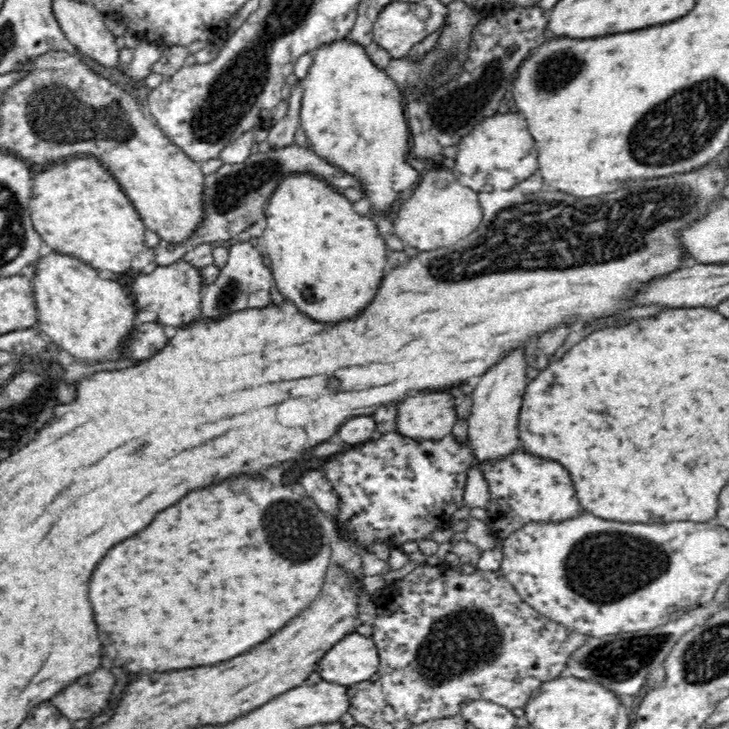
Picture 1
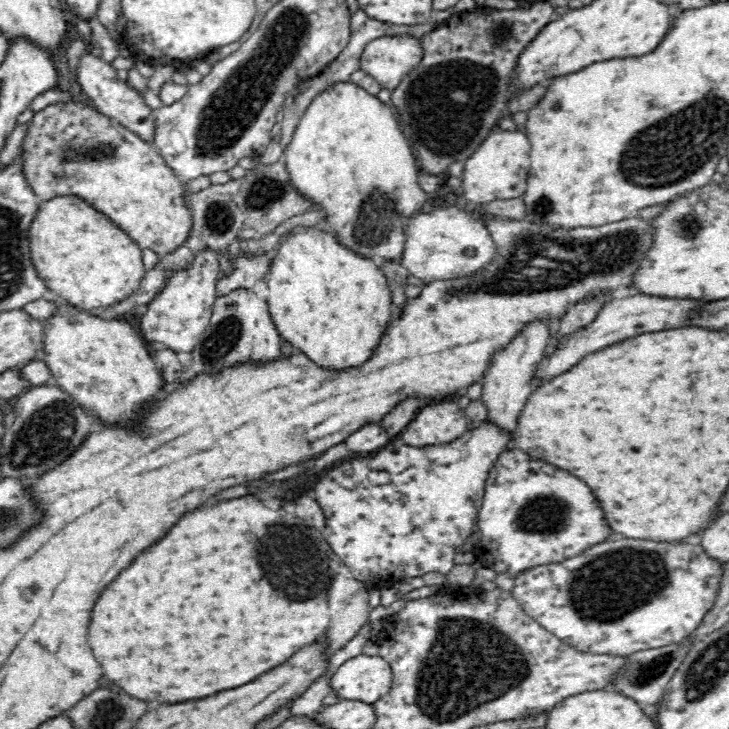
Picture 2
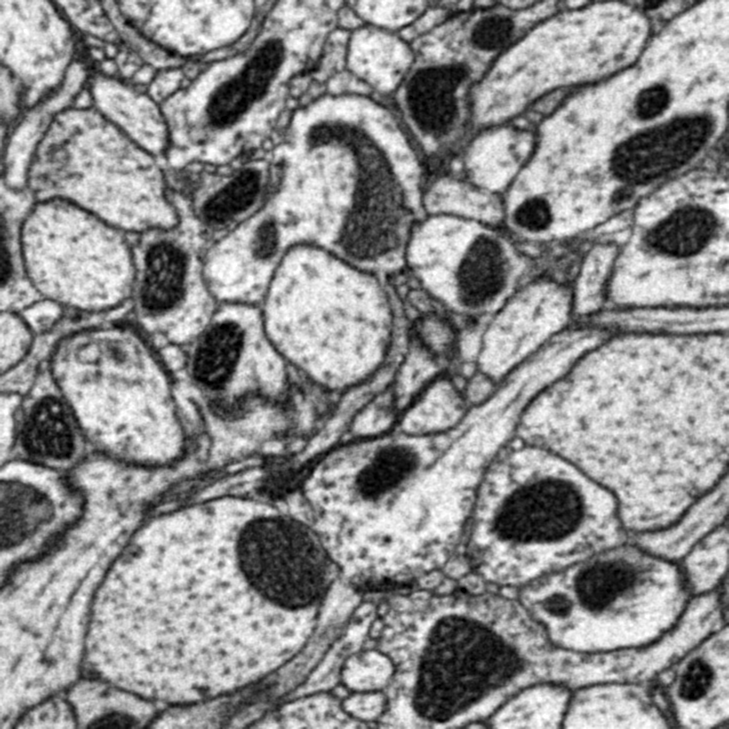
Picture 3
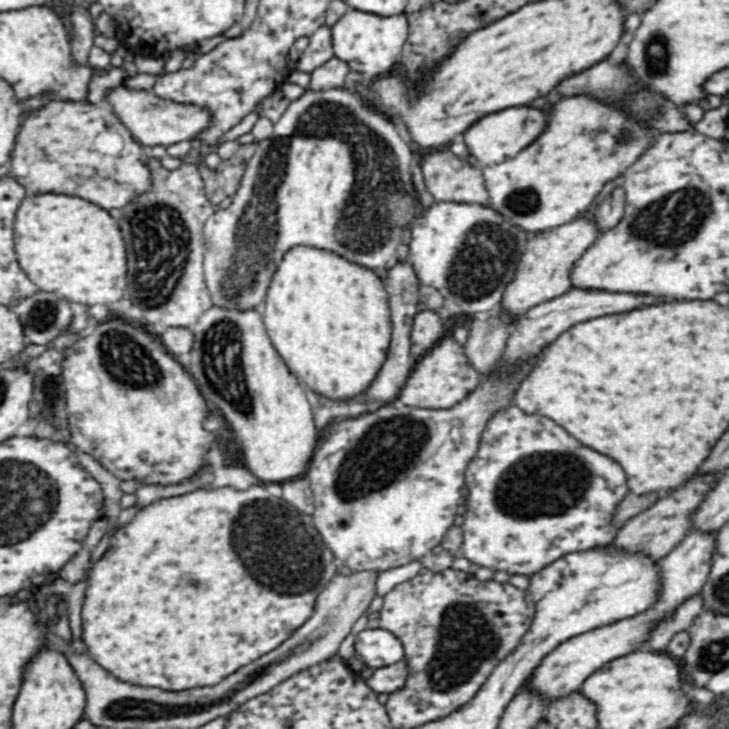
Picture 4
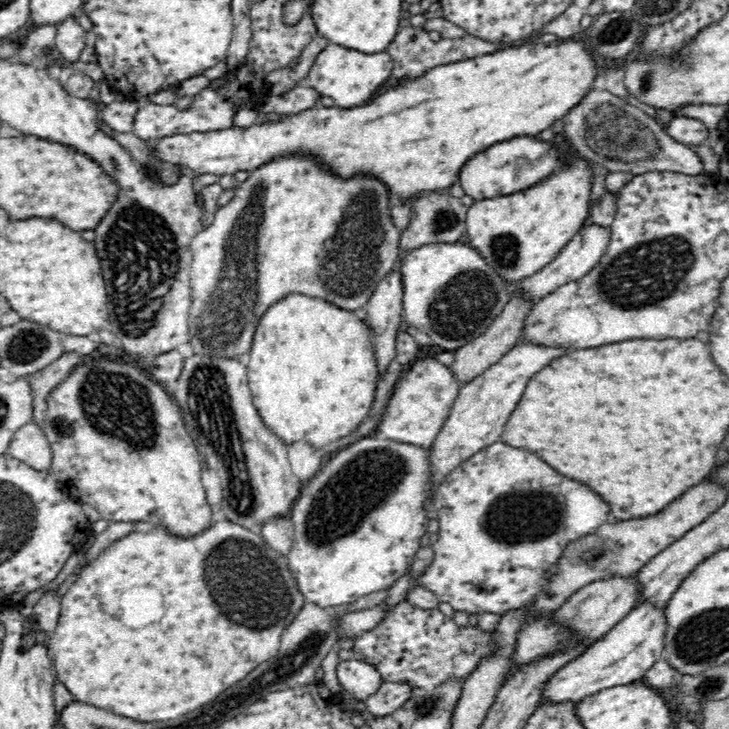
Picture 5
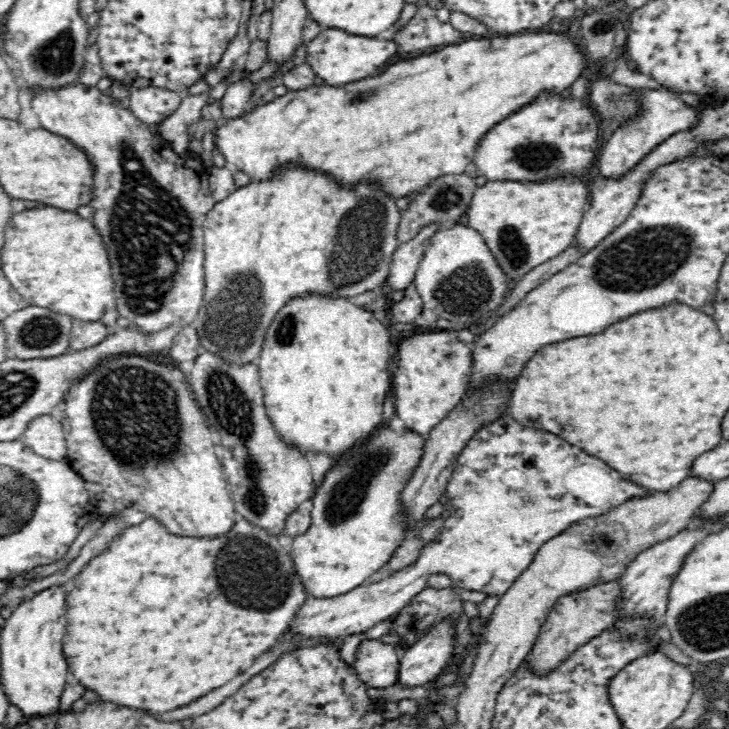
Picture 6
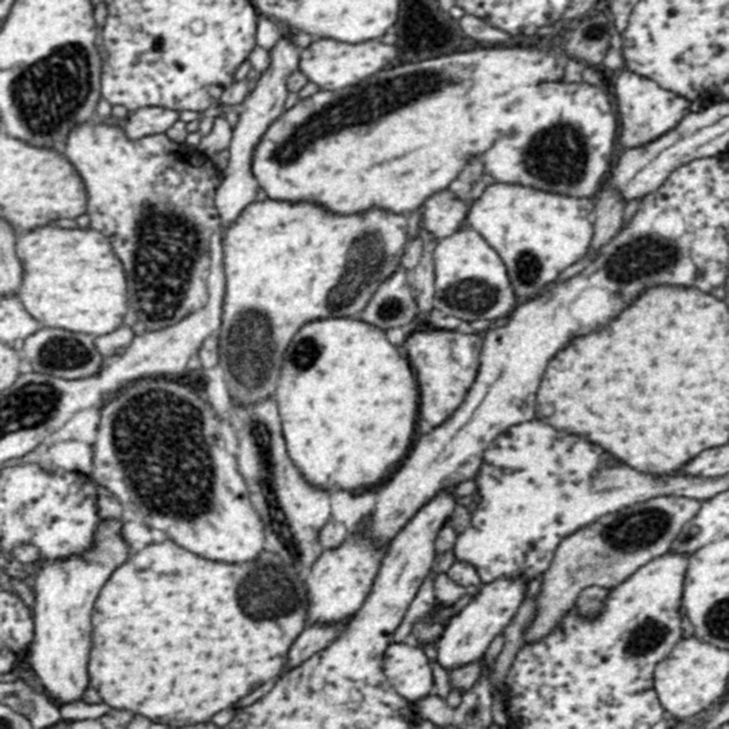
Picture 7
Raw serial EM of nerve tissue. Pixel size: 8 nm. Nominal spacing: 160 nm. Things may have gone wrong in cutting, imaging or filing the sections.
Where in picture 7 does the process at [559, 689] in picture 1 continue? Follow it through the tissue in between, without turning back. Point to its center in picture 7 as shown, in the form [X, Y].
[694, 674]

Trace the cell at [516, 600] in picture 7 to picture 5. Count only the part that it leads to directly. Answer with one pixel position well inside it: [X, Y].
[392, 697]

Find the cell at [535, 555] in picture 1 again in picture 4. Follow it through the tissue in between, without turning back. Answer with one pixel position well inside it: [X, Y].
[585, 591]

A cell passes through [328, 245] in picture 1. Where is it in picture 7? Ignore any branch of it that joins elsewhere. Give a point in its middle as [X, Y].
[348, 403]

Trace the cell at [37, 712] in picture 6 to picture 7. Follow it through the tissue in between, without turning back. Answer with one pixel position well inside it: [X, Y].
[66, 591]

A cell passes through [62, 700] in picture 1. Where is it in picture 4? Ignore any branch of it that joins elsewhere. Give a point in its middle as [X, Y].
[120, 706]

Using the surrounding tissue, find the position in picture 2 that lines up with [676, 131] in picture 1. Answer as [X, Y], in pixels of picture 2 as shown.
[678, 152]

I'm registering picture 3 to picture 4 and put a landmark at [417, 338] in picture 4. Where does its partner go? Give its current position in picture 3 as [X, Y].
[415, 356]

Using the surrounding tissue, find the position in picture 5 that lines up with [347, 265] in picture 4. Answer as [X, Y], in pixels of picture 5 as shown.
[334, 298]

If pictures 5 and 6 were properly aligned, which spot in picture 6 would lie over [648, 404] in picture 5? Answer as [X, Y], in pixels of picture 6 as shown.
[662, 385]

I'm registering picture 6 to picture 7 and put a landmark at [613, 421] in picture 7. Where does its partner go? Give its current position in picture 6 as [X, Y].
[591, 423]

